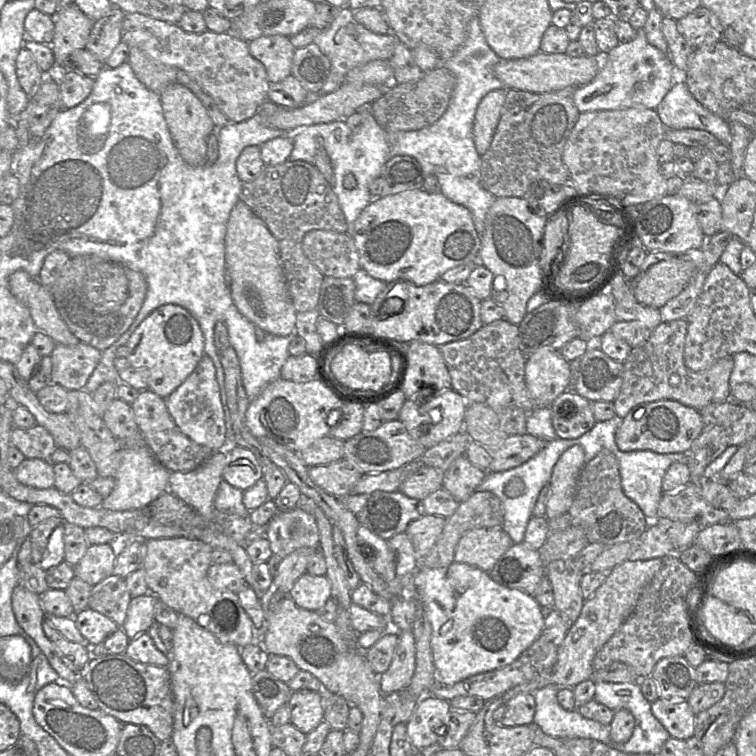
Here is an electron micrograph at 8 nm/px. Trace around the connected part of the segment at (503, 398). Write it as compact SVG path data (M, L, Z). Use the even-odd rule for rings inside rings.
M505 319L498 320L489 325L483 325L470 337L438 346L444 358L446 367L451 377L452 388L468 402L480 402L495 412L505 407L518 407L530 413L537 408L537 403L532 398L525 383L525 366L527 357L520 349L520 334L518 325Z

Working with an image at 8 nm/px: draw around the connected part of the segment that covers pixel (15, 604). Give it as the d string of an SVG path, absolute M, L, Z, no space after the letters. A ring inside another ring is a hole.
M20 585L12 592L12 609L17 623L37 644L61 682L71 685L81 673L71 670L63 661L57 647L43 631L46 613L38 595Z

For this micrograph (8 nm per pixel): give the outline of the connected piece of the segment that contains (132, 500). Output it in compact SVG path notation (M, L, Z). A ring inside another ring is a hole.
M148 448L121 449L119 466L114 476L113 491L103 498L101 507L109 511L127 511L147 508L162 493L168 491L170 472L153 456Z

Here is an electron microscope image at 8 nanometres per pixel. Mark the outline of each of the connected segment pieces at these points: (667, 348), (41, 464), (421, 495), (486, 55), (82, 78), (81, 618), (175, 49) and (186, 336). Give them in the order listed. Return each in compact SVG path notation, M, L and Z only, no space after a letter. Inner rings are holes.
M686 319L661 322L652 330L647 342L631 350L623 362L623 381L620 392L613 402L619 420L635 406L658 400L675 400L698 411L709 404L729 400L729 378L734 368L732 356L719 359L705 371L693 372L684 361L687 329Z
M25 458L14 473L21 484L32 488L48 489L55 485L53 465L40 458Z
M419 467L402 482L398 491L410 498L423 500L429 494L443 488L444 474L441 469Z
M475 16L468 23L467 35L461 47L451 57L441 60L440 65L452 72L456 84L448 107L438 121L417 131L387 132L376 122L369 107L365 107L356 111L361 112L362 116L361 128L357 133L351 131L346 120L313 124L293 133L293 150L288 159L306 161L314 165L319 147L325 149L334 171L332 188L345 216L347 232L353 237L355 220L373 200L369 191L370 183L381 176L385 163L391 156L411 156L420 163L424 179L429 174L435 175L440 183L441 193L471 212L480 238L486 214L496 197L485 190L480 183L481 155L478 154L474 144L473 124L481 99L488 92L504 87L493 71L500 59L486 42L479 18ZM349 173L353 174L357 181L353 189L346 189L343 184L344 176Z
M61 71L58 85L62 108L71 108L84 101L92 91L94 77L73 71Z
M89 607L76 613L74 617L76 627L89 647L102 642L119 627L113 620Z
M127 13L125 14L123 19L121 35L122 35L122 42L129 45L129 47L136 46L139 49L141 49L143 52L145 52L152 59L162 64L173 66L186 72L188 76L192 78L201 87L201 89L204 92L206 92L209 96L211 96L211 98L214 100L218 108L226 115L226 117L230 122L240 122L248 118L251 118L258 112L261 105L265 101L268 101L268 89L269 89L270 82L268 80L264 65L250 54L249 42L239 38L237 35L235 35L232 32L215 33L206 29L204 32L201 33L188 33L184 31L178 24L157 20L150 16L139 14L139 13Z
M165 304L152 311L128 339L128 361L136 369L147 371L147 389L164 400L196 368L204 355L204 337L196 319L177 304Z

